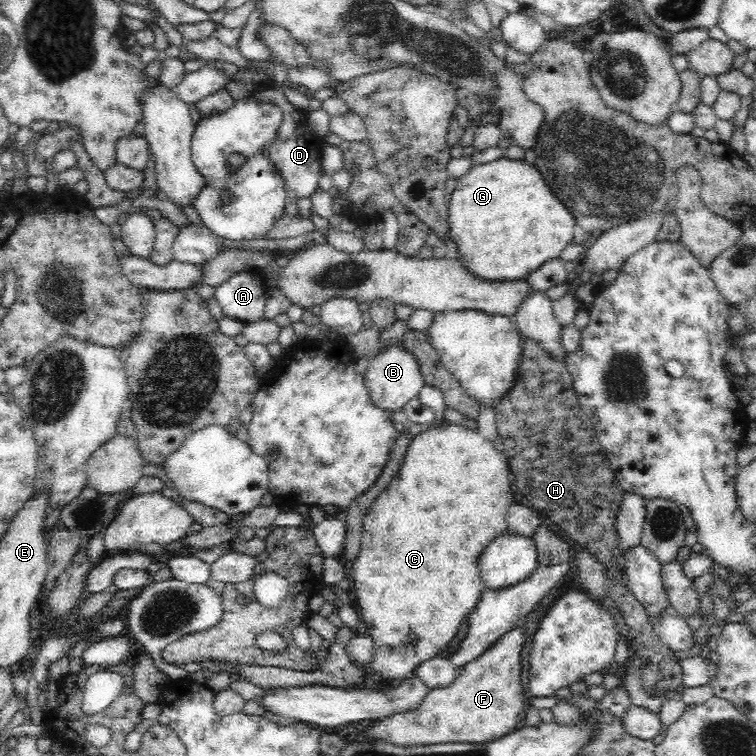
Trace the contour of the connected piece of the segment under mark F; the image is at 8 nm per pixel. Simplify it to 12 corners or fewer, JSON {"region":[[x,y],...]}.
{"region":[[522,624],[370,742],[482,744],[515,732]]}

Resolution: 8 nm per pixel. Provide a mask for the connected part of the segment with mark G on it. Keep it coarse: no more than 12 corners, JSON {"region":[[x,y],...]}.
{"region":[[534,164],[457,178],[448,233],[487,282],[524,280],[578,231]]}

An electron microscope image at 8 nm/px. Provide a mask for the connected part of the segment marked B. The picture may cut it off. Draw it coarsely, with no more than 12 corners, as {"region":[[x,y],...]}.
{"region":[[401,344],[369,359],[371,403],[390,413],[425,386]]}

